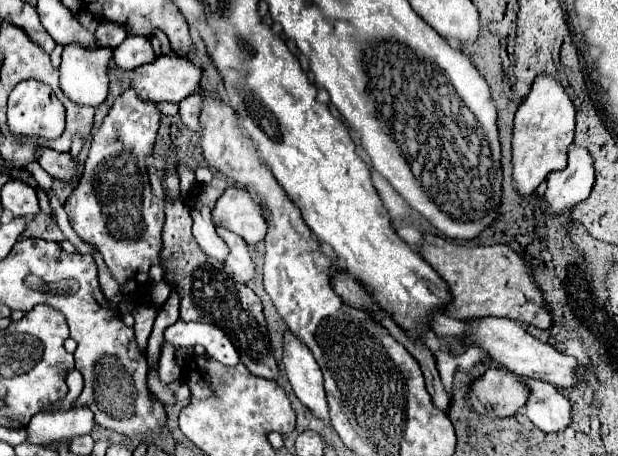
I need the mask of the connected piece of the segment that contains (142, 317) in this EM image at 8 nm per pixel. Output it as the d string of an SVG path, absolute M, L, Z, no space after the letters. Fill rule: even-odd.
M153 304L149 310L143 310L141 306L137 310L133 310L133 318L135 318L135 336L137 336L137 342L139 342L139 348L147 348L147 338L151 334L151 328L153 328L153 322L155 322L155 316L159 312L159 306Z

